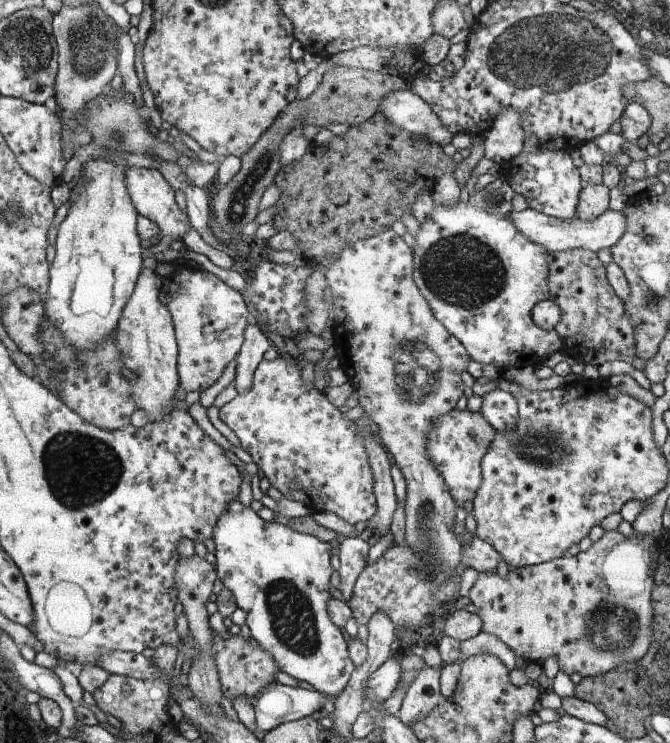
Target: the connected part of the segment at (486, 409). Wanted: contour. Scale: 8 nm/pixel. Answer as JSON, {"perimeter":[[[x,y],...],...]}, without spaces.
{"perimeter":[[[492,390],[483,397],[481,414],[496,432],[506,431],[518,421],[517,400],[509,392]]]}

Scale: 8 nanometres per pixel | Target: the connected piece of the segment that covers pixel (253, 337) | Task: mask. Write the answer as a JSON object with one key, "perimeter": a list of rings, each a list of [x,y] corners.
{"perimeter":[[[256,322],[246,328],[245,346],[242,346],[242,353],[238,354],[238,358],[235,359],[236,376],[234,382],[238,394],[248,392],[248,388],[252,386],[254,370],[272,346],[272,342]]]}

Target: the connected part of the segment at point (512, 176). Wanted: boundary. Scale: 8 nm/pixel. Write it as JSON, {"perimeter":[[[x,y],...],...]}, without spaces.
{"perimeter":[[[539,145],[532,149],[530,152],[520,152],[512,161],[500,163],[499,178],[506,180],[514,193],[521,194],[530,209],[560,220],[577,217],[582,184],[578,168],[572,164],[570,154],[564,150],[546,150]]]}

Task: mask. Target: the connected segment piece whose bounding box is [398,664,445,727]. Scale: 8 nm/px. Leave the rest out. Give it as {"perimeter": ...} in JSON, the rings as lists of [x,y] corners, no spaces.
{"perimeter":[[[442,664],[436,670],[436,668],[425,665],[408,688],[402,708],[398,713],[399,718],[407,726],[412,727],[412,722],[426,718],[426,714],[432,712],[434,706],[441,701],[440,677],[444,667],[445,665]]]}

